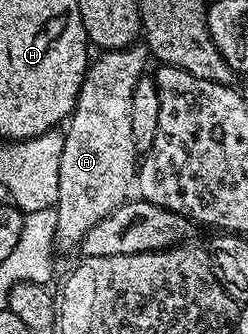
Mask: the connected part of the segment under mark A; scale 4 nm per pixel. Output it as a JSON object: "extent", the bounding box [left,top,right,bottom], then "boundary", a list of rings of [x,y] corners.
{"extent":[54,42,151,252],"boundary":[[[137,42],[127,48],[111,48],[100,53],[101,56],[90,63],[89,69],[81,83],[77,101],[73,107],[73,115],[67,121],[63,135],[63,158],[59,158],[59,198],[55,205],[54,245],[65,252],[78,247],[84,235],[97,222],[107,218],[116,208],[127,200],[131,185],[138,174],[139,153],[135,150],[135,141],[131,134],[131,97],[135,94],[135,86],[146,75],[145,63],[151,57],[144,43]]]}

